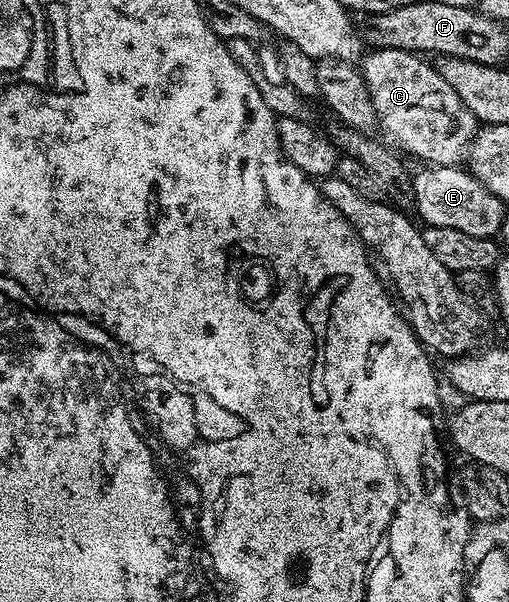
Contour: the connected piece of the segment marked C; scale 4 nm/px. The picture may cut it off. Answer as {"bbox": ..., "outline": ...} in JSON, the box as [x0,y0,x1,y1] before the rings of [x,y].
{"bbox":[360,47,480,167],"outline":[[[380,47],[369,52],[371,55],[360,64],[360,74],[363,81],[366,83],[367,93],[370,94],[370,101],[375,109],[375,117],[377,119],[377,126],[380,131],[387,135],[389,142],[393,144],[395,148],[407,151],[410,155],[415,155],[418,159],[423,159],[421,162],[426,165],[433,165],[436,167],[457,167],[467,162],[470,154],[470,142],[474,140],[475,135],[480,130],[480,124],[478,118],[468,110],[465,105],[460,101],[460,97],[456,97],[456,89],[452,89],[452,85],[448,85],[448,81],[444,81],[444,77],[438,72],[437,66],[425,63],[421,54],[412,51],[401,51],[399,47]]]}

